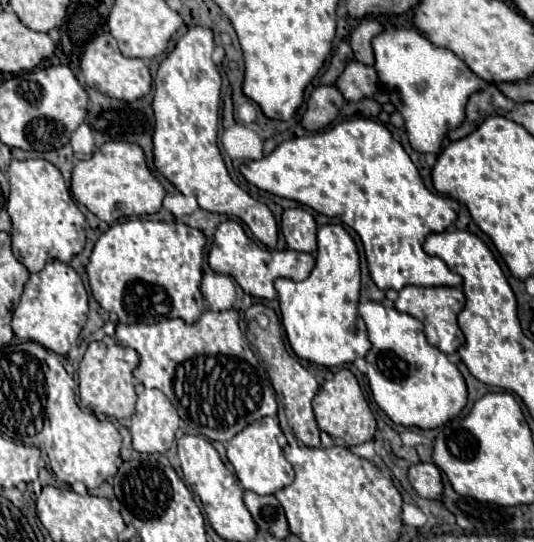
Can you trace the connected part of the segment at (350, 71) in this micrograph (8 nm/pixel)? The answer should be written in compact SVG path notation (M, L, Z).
M351 61L335 85L347 101L361 101L365 97L373 97L373 93L379 89L379 77L375 67Z

